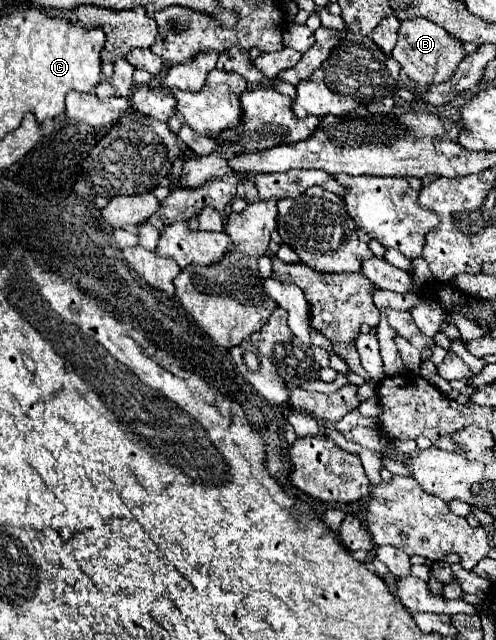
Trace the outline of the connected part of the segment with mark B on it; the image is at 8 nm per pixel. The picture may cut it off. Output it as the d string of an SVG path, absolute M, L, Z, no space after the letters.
M415 18L415 20L405 20L399 26L397 32L397 44L393 48L393 58L401 64L401 70L415 82L431 86L431 84L443 84L451 78L453 70L465 58L467 52L463 48L461 52L461 42L453 38L445 28L433 24L431 20Z

